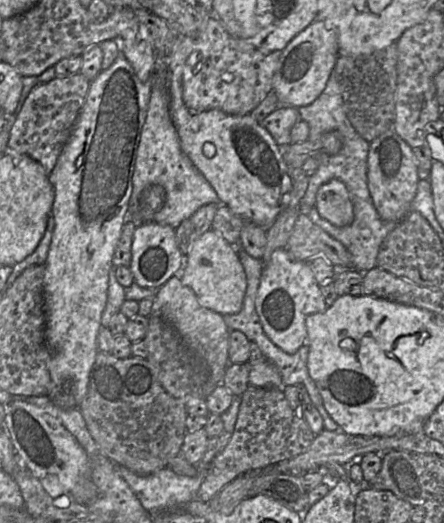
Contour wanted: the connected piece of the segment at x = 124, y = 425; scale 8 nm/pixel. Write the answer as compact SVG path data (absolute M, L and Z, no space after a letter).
M98 351L90 372L87 393L78 409L101 453L140 476L167 467L168 461L180 453L186 434L186 405L165 391L146 359L134 356L119 359L109 352Z

